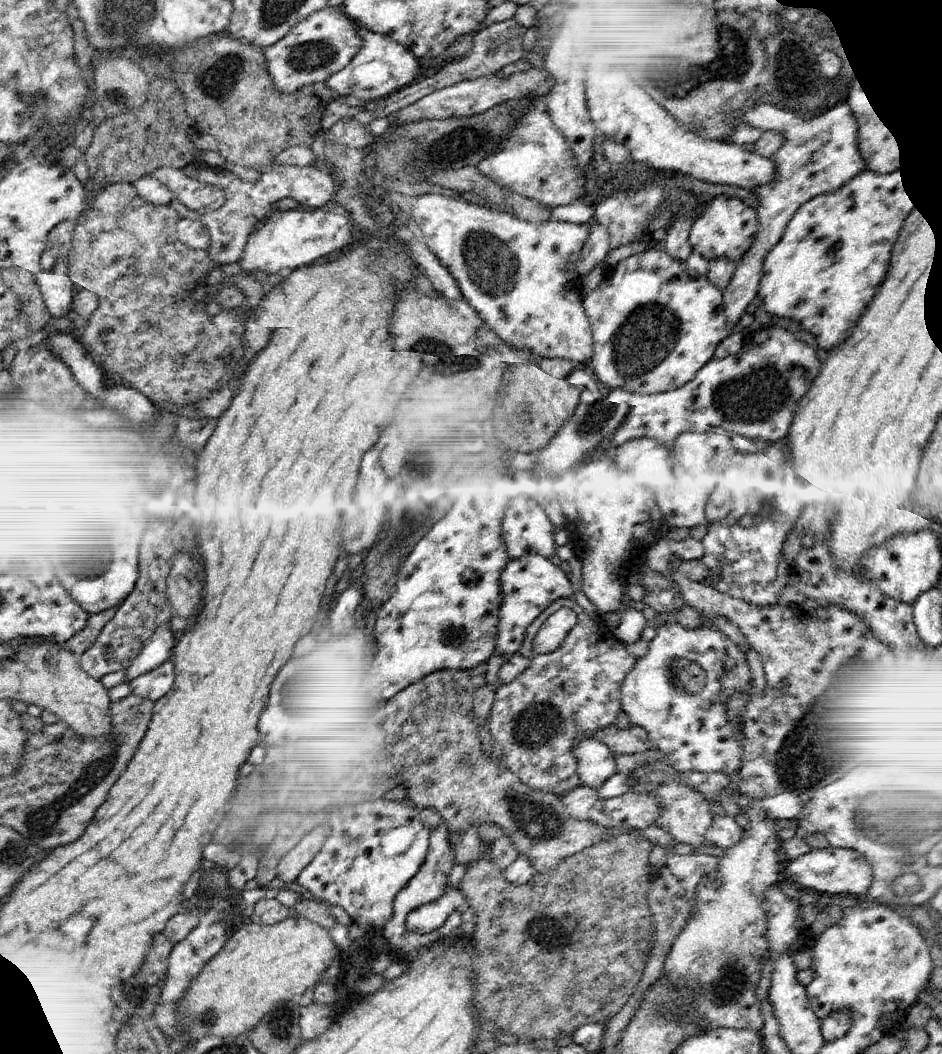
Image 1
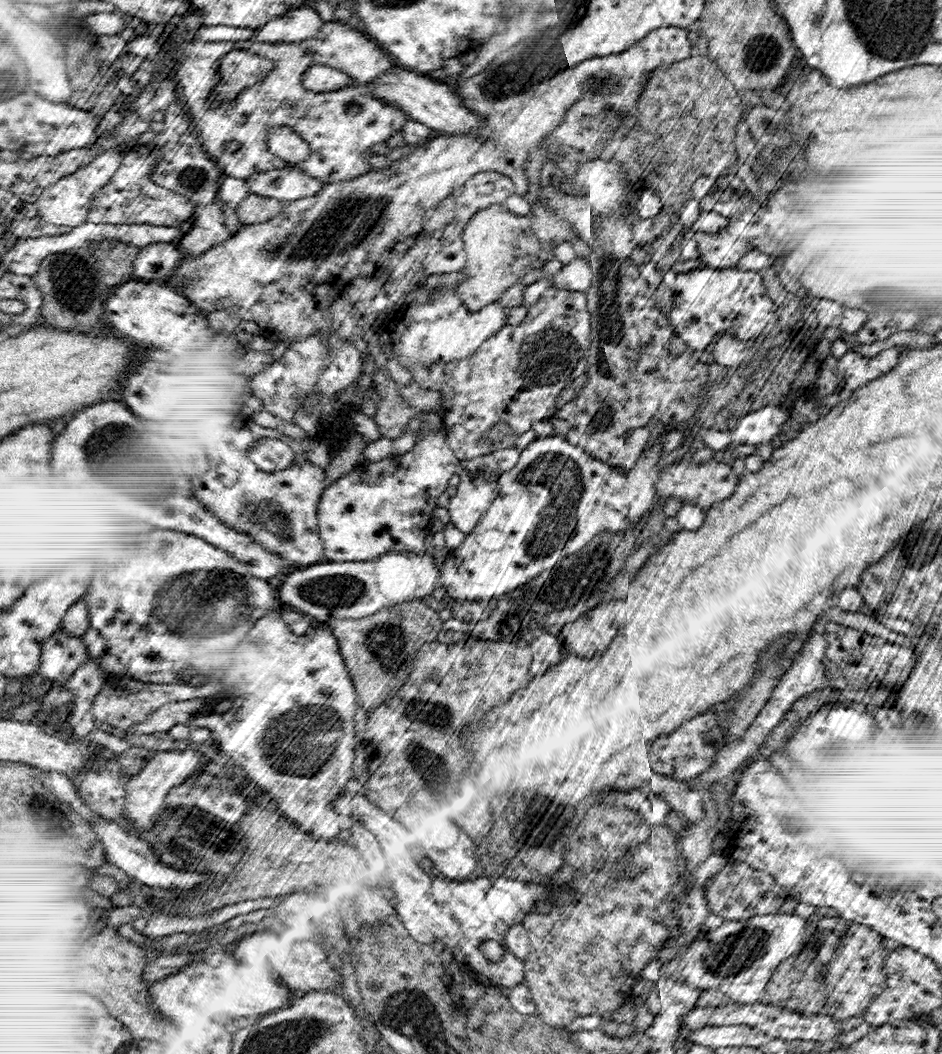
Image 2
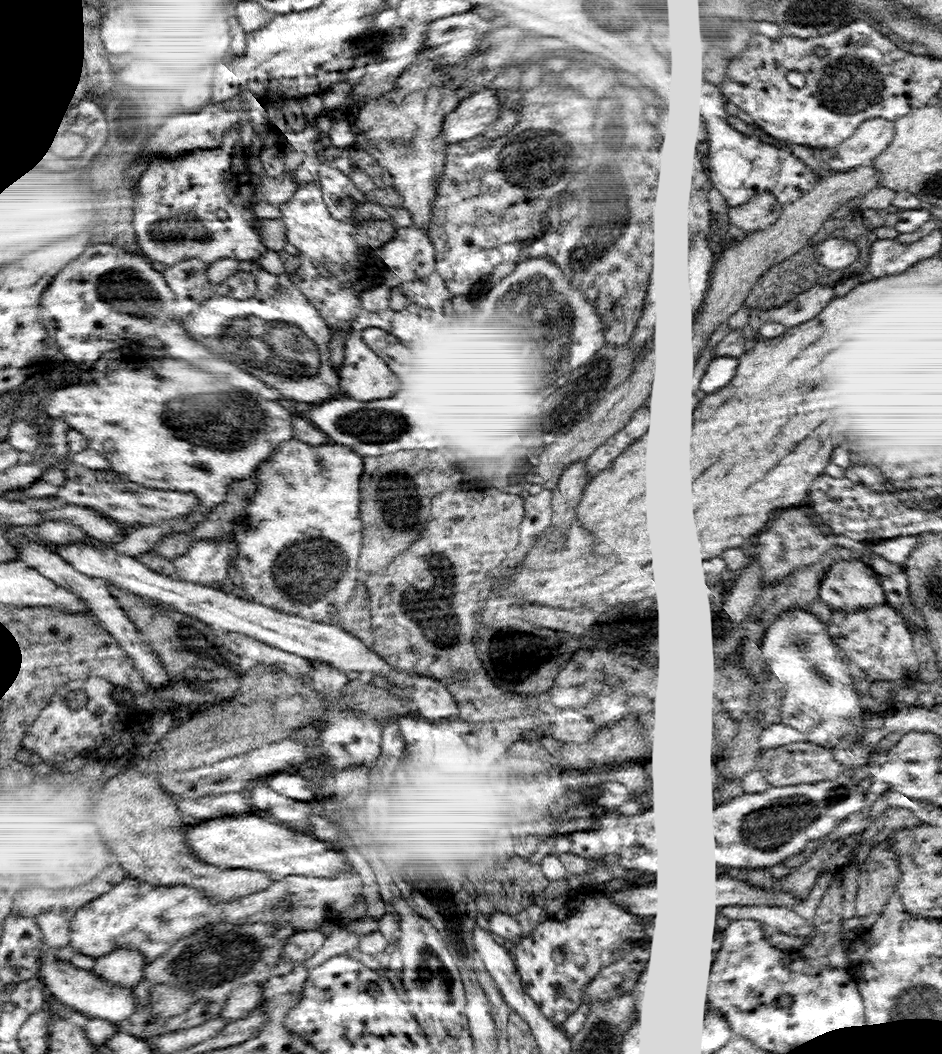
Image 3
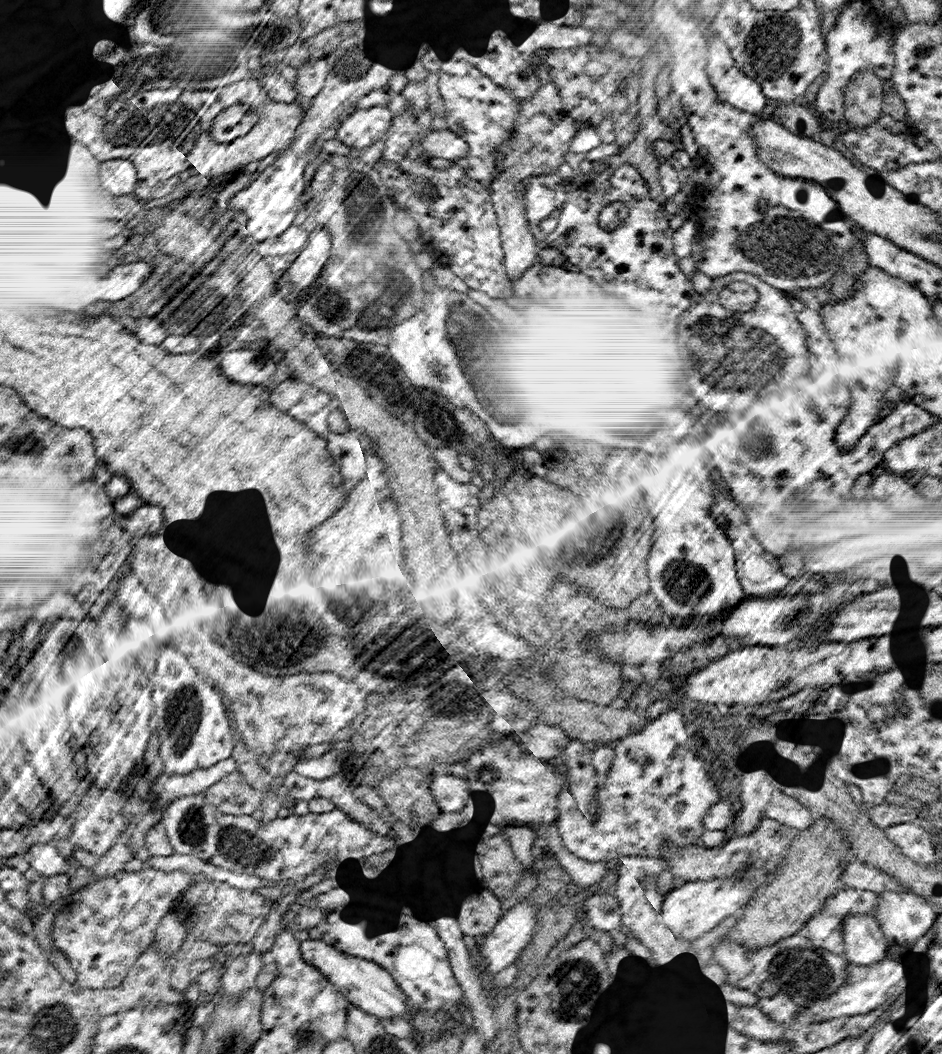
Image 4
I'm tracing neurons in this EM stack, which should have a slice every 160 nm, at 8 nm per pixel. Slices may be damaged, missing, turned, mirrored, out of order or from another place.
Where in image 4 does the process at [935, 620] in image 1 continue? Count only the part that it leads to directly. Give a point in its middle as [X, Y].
[735, 90]

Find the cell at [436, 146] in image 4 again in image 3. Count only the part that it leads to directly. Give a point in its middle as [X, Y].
[480, 110]

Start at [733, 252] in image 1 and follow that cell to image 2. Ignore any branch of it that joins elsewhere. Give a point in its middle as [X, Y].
[60, 656]

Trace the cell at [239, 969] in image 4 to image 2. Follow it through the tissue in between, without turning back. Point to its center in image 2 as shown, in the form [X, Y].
[717, 1038]

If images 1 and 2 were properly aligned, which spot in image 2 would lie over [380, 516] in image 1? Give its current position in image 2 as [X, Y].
[573, 611]

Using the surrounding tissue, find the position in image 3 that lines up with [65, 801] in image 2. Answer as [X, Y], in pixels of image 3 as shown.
[87, 605]

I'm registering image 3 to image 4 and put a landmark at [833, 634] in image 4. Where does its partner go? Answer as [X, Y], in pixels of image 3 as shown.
[132, 613]

